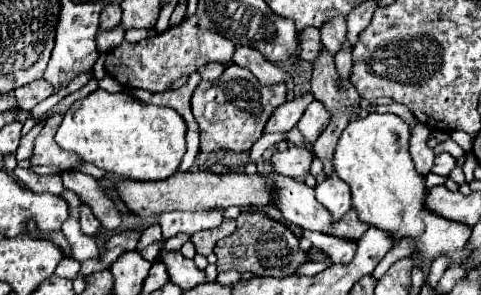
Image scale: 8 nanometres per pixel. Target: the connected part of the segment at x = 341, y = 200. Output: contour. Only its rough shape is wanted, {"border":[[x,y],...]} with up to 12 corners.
{"border":[[336,175],[316,185],[316,199],[340,221],[352,207],[350,187]]}

